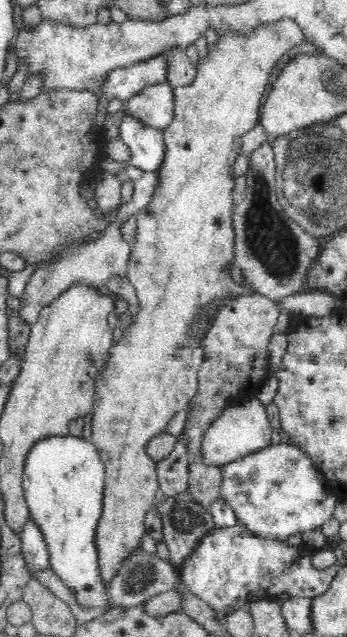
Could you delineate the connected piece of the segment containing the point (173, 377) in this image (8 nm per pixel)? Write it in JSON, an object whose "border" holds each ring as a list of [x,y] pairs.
{"border":[[[282,19],[275,22],[273,25],[263,26],[258,29],[252,36],[241,37],[237,35],[219,35],[218,44],[216,47],[212,47],[208,50],[208,56],[205,59],[199,60],[199,66],[197,68],[197,76],[195,82],[191,86],[187,87],[177,87],[172,88],[172,95],[174,100],[174,115],[173,120],[170,125],[163,131],[165,137],[165,143],[167,143],[167,156],[163,167],[161,168],[161,188],[155,192],[153,196],[153,202],[141,209],[139,213],[136,214],[137,222],[137,244],[135,244],[133,251],[131,253],[131,258],[128,264],[128,281],[131,284],[131,291],[135,298],[139,301],[141,305],[141,312],[139,312],[139,324],[136,328],[131,328],[127,330],[125,337],[120,339],[117,344],[112,345],[111,348],[111,358],[109,365],[107,366],[107,371],[103,372],[100,382],[97,385],[96,396],[95,396],[95,411],[92,417],[92,437],[91,442],[95,450],[97,451],[100,461],[103,463],[104,471],[106,474],[105,492],[104,492],[104,510],[101,520],[99,520],[99,526],[97,526],[97,546],[99,547],[99,557],[101,557],[101,566],[103,577],[105,577],[105,584],[109,584],[111,580],[112,572],[114,568],[118,565],[118,562],[125,556],[135,545],[138,545],[141,540],[142,532],[145,530],[144,520],[145,515],[149,512],[151,504],[159,499],[158,482],[156,479],[155,463],[152,458],[149,458],[145,454],[144,447],[151,438],[157,436],[157,434],[165,433],[165,428],[179,411],[185,409],[188,405],[193,402],[196,396],[199,394],[199,374],[198,370],[201,364],[204,362],[203,354],[204,349],[201,344],[195,342],[191,344],[189,349],[185,348],[183,353],[179,358],[174,358],[175,347],[179,342],[183,342],[183,335],[186,333],[186,328],[191,314],[194,314],[194,310],[200,304],[206,303],[211,299],[215,298],[217,295],[227,294],[231,292],[231,282],[224,274],[220,273],[220,266],[227,261],[230,261],[233,254],[233,229],[231,226],[231,215],[233,213],[232,204],[232,189],[233,180],[228,176],[229,166],[233,164],[234,158],[237,156],[236,148],[238,147],[239,135],[243,134],[246,130],[249,130],[255,123],[258,122],[258,112],[261,106],[261,100],[263,100],[263,94],[265,94],[265,86],[267,86],[267,80],[269,80],[269,74],[275,71],[278,65],[281,65],[284,61],[283,57],[285,53],[293,46],[299,45],[304,40],[304,35],[302,34],[301,28],[290,19]]]}

